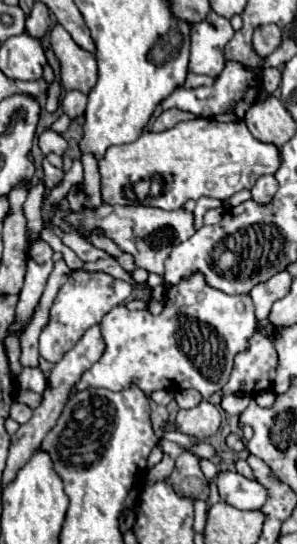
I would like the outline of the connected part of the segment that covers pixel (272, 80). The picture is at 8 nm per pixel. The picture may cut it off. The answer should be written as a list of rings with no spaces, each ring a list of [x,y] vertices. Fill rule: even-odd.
[[[264,69],[260,73],[260,83],[266,93],[274,93],[274,89],[280,85],[280,71],[278,69]]]

